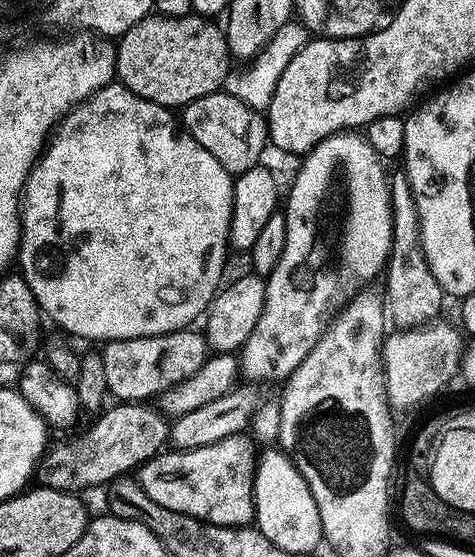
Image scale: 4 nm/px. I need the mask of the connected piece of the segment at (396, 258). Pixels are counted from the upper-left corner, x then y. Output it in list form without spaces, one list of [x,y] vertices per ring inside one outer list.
[[[396,169],[390,175],[390,194],[392,197],[392,249],[386,264],[386,276],[388,275],[388,299],[386,295],[386,311],[396,322],[400,329],[417,327],[429,321],[435,320],[440,311],[440,306],[446,302],[444,291],[438,285],[434,273],[424,256],[424,249],[420,244],[420,218],[418,217],[418,205],[414,201],[414,193],[410,189],[408,175],[403,169]]]

